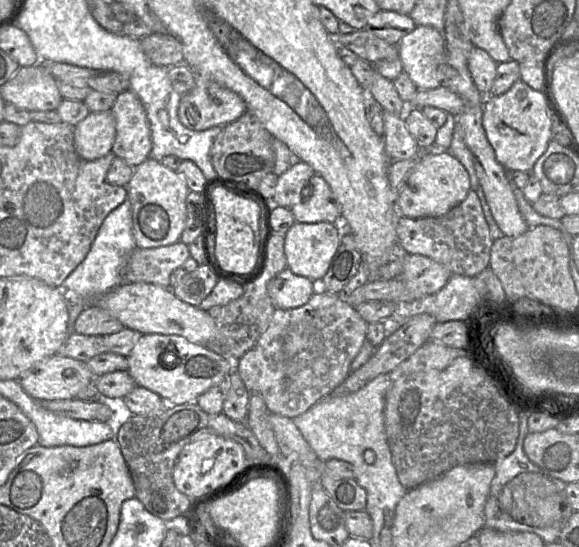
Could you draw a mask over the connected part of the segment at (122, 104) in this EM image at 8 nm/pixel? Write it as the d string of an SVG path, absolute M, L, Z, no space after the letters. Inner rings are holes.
M131 90L117 95L111 109L116 121L112 152L136 167L150 157L152 140L149 121L142 101Z

